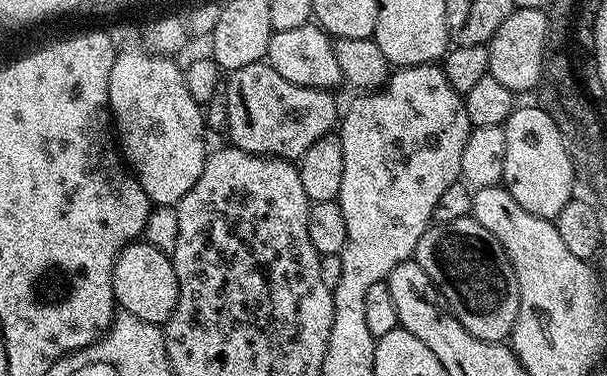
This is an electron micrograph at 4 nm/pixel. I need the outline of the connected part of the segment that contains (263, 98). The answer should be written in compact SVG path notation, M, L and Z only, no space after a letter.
M267 60L233 69L227 74L226 88L222 93L228 112L227 136L232 137L231 144L235 148L247 153L299 162L300 156L311 145L337 128L342 109L336 106L336 95L327 89L302 87L290 83L290 79L282 79Z

